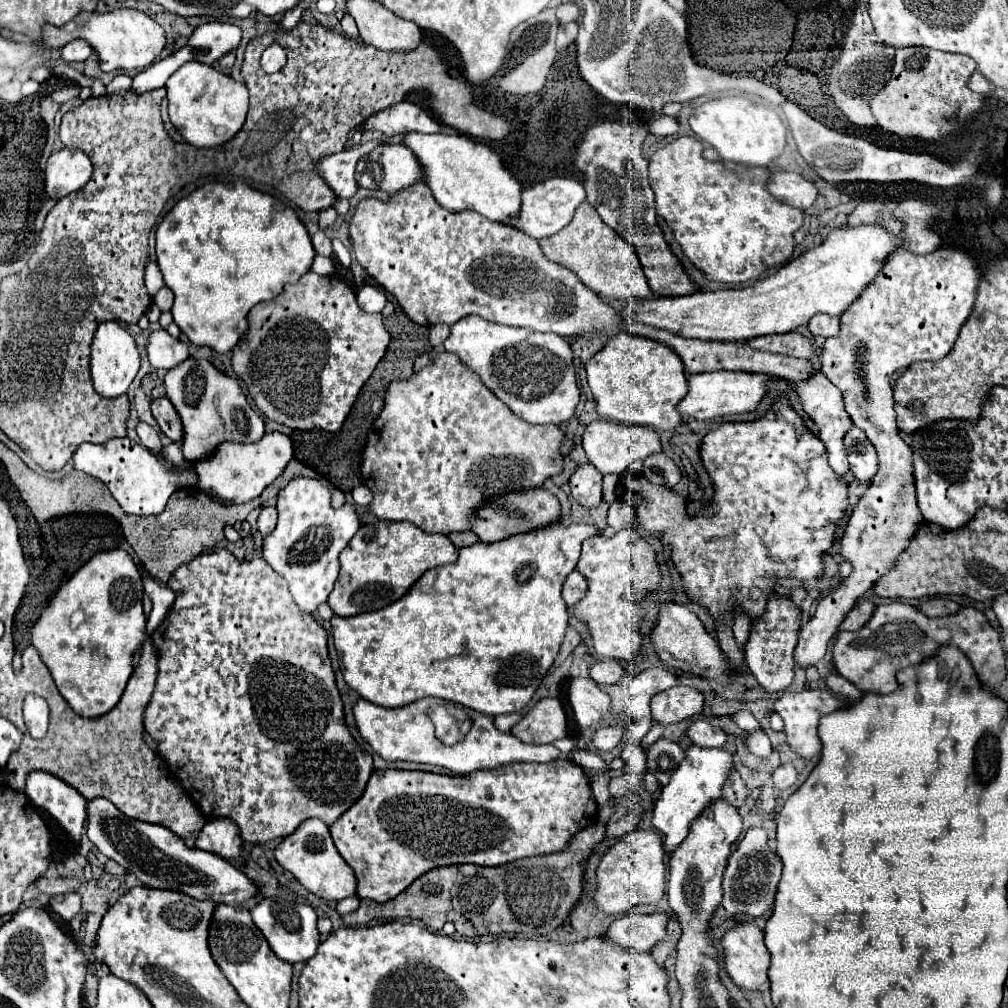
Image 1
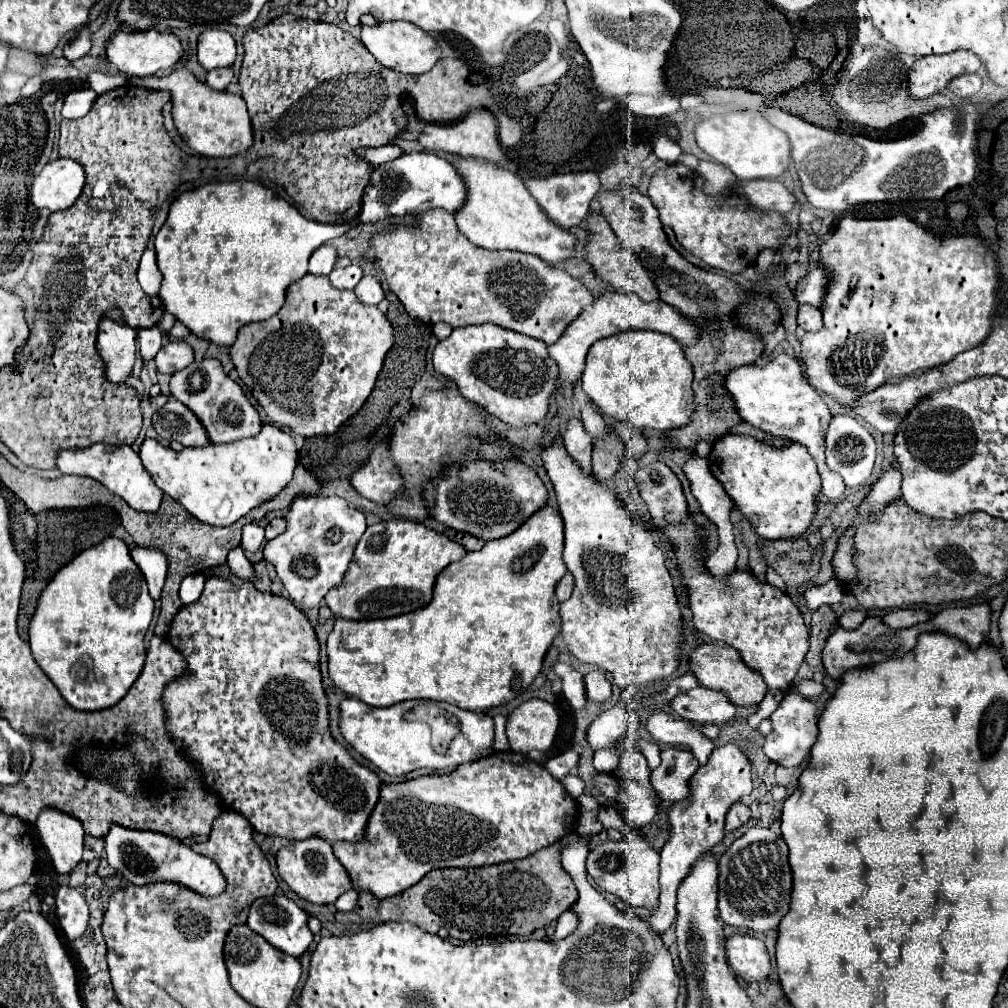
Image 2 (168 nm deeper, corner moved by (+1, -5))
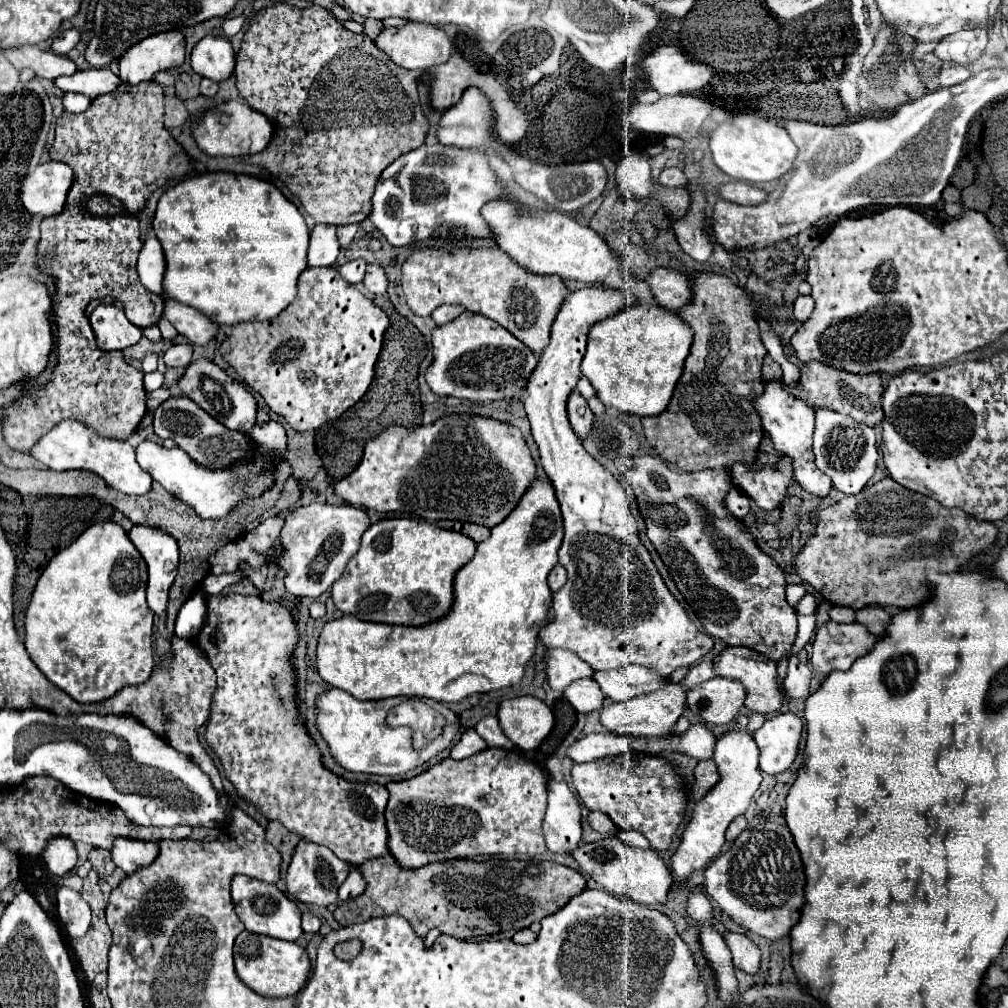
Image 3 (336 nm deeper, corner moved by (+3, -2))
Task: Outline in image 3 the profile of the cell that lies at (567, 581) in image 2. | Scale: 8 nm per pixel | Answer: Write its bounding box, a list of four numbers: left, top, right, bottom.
[548,565,566,593]

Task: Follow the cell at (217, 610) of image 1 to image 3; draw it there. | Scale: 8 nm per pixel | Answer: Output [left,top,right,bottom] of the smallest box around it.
[192,595,388,865]

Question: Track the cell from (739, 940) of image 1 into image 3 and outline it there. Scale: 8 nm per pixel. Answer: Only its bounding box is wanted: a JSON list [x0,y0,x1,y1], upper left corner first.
[724,933,760,975]

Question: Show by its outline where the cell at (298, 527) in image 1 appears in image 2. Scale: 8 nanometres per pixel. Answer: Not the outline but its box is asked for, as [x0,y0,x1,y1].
[264,496,366,608]

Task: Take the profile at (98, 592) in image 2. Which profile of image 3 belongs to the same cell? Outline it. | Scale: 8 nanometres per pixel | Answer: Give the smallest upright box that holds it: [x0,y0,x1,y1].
[26,521,154,703]

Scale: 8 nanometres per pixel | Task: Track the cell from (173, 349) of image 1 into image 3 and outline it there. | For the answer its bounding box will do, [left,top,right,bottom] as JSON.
[164,343,192,367]

